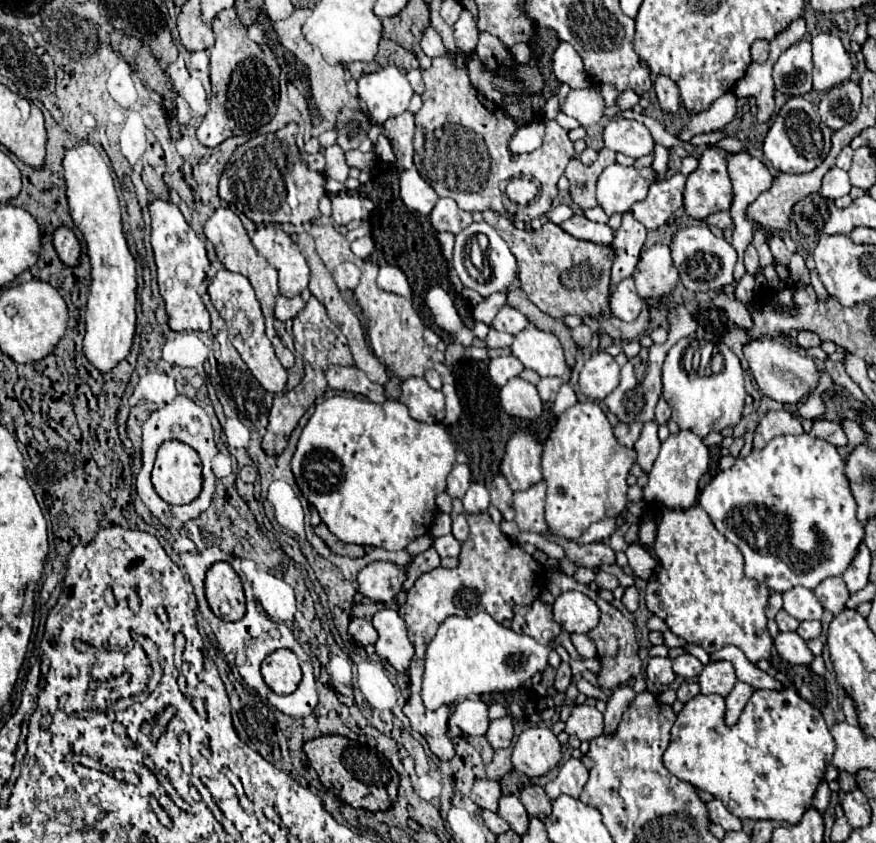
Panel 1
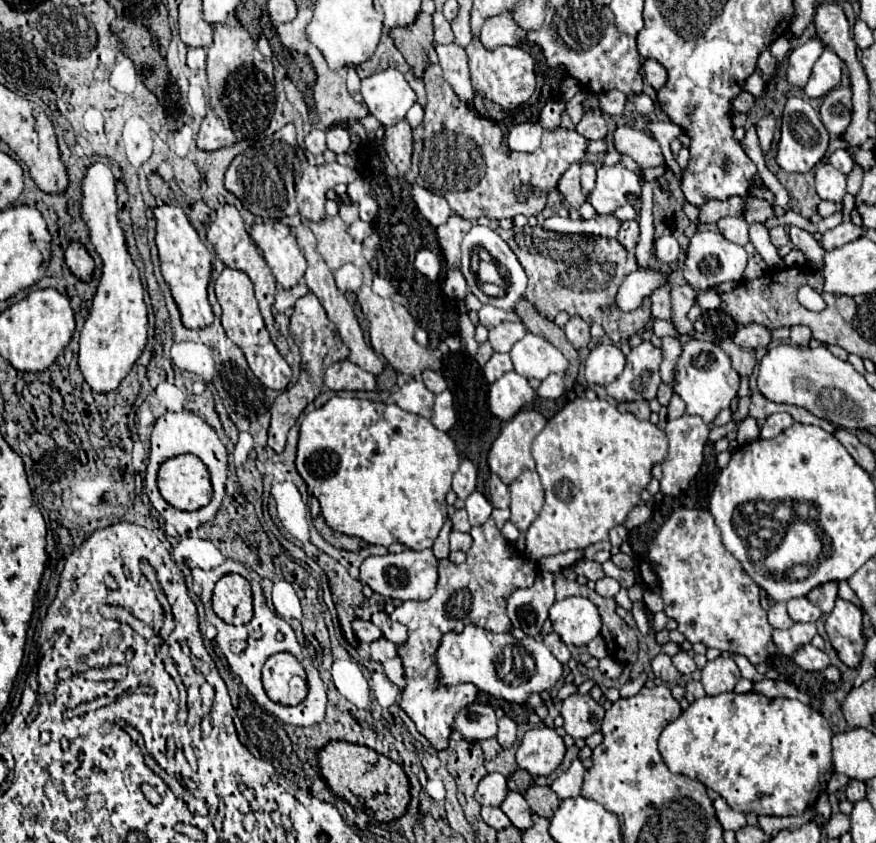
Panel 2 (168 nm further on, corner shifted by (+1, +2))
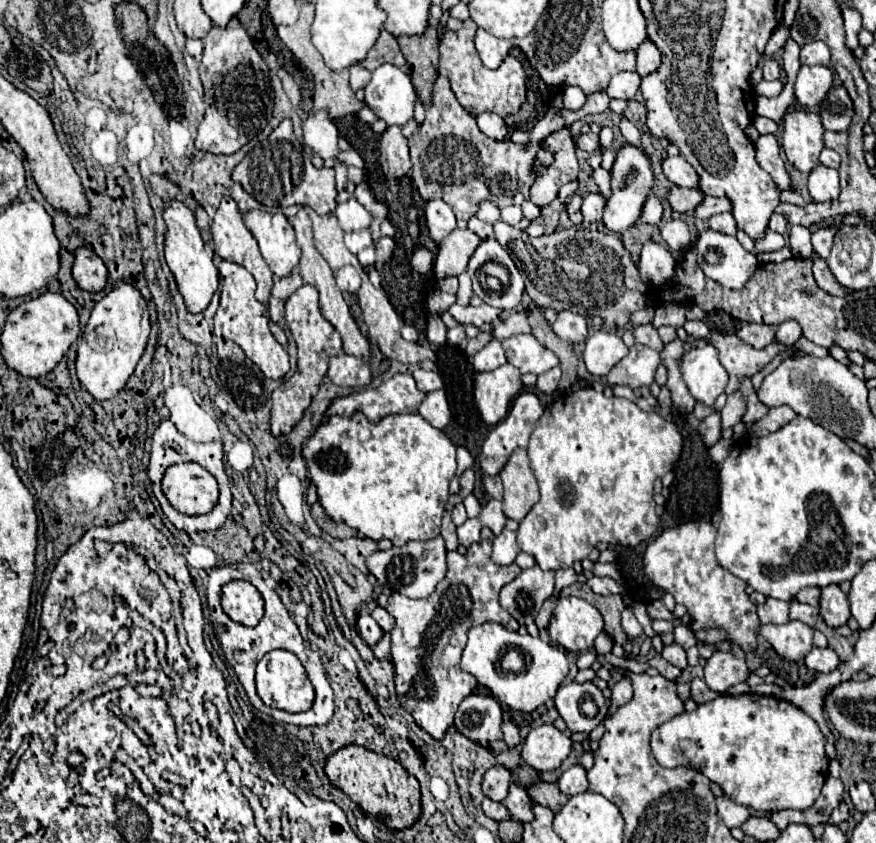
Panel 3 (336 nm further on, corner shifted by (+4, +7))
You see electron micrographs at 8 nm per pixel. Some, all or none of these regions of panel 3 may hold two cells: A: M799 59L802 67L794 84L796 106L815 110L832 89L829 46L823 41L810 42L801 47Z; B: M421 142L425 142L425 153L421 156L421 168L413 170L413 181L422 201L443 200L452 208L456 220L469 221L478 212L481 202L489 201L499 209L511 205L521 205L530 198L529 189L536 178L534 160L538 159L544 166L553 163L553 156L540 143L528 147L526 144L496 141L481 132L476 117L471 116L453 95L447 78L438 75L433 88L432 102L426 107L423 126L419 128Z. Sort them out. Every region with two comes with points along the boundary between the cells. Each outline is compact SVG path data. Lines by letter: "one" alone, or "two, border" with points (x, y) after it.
A: two, border (802, 66), (804, 64), (819, 64), (829, 67)
B: one

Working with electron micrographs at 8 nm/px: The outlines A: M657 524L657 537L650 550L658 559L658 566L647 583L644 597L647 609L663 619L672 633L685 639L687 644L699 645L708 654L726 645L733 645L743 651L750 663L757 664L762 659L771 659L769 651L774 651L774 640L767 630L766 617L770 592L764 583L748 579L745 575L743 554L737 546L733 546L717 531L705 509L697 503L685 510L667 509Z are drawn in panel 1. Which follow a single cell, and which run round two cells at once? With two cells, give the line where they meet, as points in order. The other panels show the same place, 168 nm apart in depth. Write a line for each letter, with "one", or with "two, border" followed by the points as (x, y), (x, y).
A: one

